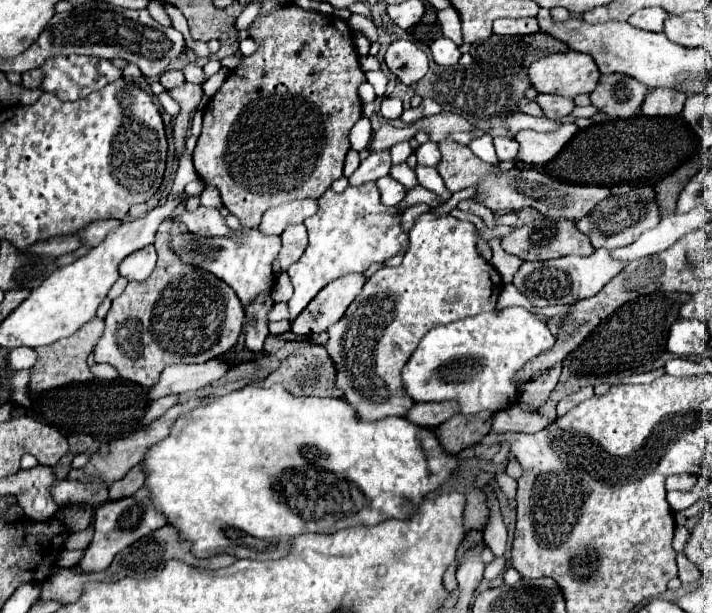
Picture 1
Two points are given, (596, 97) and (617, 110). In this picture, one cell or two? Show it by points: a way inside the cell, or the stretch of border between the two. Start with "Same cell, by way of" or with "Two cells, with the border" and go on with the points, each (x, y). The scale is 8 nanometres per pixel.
Same cell, by way of (611, 104)

